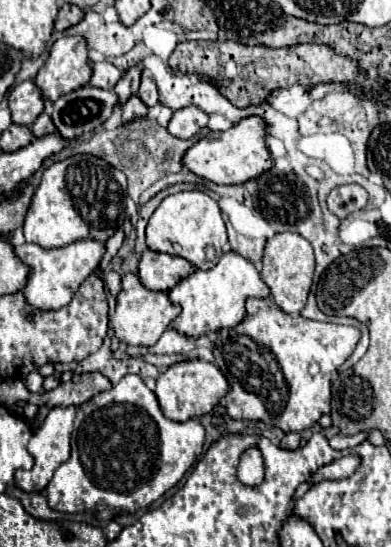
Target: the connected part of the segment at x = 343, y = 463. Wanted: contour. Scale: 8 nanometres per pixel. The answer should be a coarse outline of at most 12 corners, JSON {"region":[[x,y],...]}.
{"region":[[357,454],[317,468],[310,481],[297,488],[301,498],[321,480],[341,480],[357,470],[361,458]]}

